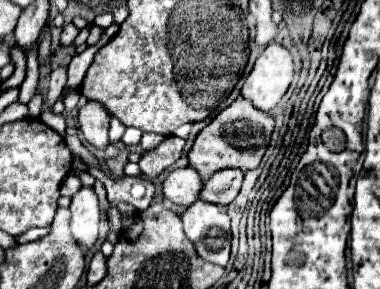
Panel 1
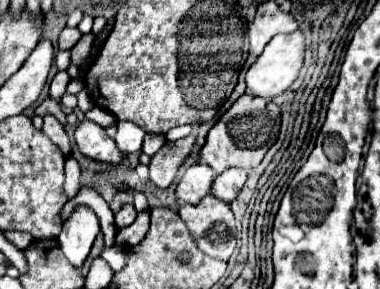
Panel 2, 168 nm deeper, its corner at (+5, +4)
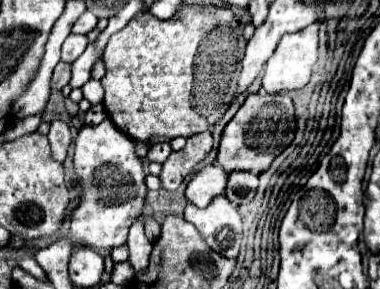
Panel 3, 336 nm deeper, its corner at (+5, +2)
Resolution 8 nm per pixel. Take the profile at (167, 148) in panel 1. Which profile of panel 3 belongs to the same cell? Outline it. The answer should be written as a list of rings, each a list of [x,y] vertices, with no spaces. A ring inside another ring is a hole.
[[[202,132],[194,134],[194,138],[188,138],[186,146],[178,152],[172,152],[168,160],[162,164],[160,182],[164,190],[176,190],[180,188],[182,180],[192,172],[192,168],[206,158],[206,154],[212,150],[212,134]]]

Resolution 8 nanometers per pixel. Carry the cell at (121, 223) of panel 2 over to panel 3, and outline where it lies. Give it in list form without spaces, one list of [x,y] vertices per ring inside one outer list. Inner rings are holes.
[[[142,220],[134,222],[134,226],[130,226],[128,232],[128,248],[130,248],[130,264],[134,266],[134,270],[142,270],[148,266],[148,256],[152,252],[152,242],[144,236],[144,226]]]

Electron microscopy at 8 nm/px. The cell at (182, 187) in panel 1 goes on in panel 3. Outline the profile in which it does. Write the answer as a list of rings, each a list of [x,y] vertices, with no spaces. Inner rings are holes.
[[[210,164],[196,172],[186,188],[186,198],[198,208],[206,208],[210,200],[224,192],[228,174],[218,164]]]

